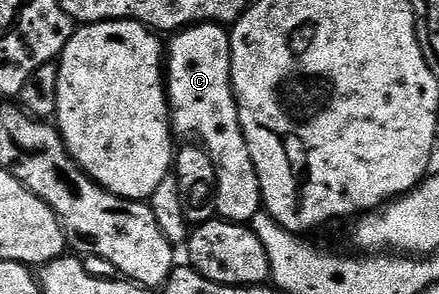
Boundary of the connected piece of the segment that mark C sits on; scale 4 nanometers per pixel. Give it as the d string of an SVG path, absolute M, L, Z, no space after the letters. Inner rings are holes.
M193 24L175 33L166 44L166 87L173 129L179 135L181 132L188 136L193 132L200 136L196 138L216 167L215 215L232 224L251 225L254 214L262 210L260 183L240 125L236 94L232 90L232 38L229 29L222 24Z

